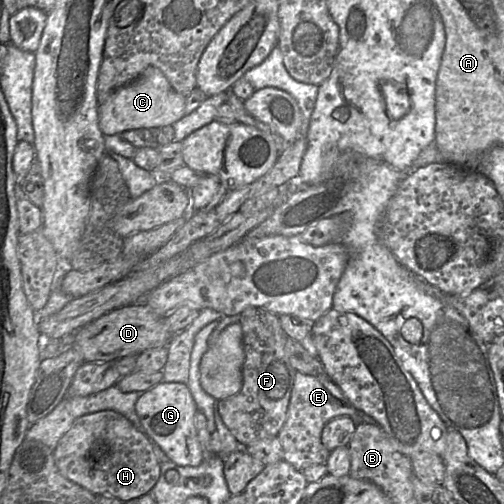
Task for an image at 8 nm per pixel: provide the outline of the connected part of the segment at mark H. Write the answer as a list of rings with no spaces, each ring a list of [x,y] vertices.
[[[114,410],[76,419],[59,440],[53,457],[59,472],[68,480],[95,495],[112,495],[123,502],[151,492],[160,476],[160,463],[149,437]]]

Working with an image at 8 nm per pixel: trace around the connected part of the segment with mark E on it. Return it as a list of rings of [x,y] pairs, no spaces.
[[[297,371],[287,419],[278,434],[284,452],[283,460],[299,471],[314,464],[325,464],[331,453],[321,441],[325,424],[335,417],[347,415],[358,425],[364,422],[360,413],[363,412],[354,407],[327,374],[313,376]]]

